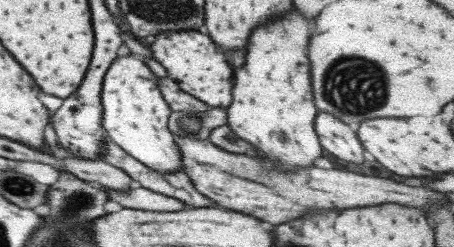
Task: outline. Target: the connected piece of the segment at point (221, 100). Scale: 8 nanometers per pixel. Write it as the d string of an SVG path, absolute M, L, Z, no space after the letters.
M203 31L161 32L154 37L148 48L153 58L143 58L141 61L147 64L155 77L171 78L182 92L202 101L210 108L225 109L231 103L235 67L227 63L227 55L223 55L221 51L217 53L217 47L213 45L211 37L207 37Z

